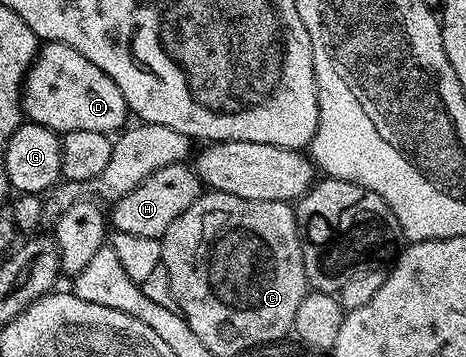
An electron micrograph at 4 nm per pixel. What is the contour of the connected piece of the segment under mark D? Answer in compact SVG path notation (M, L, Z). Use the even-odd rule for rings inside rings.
M47 42L40 47L23 82L21 107L30 123L52 128L60 134L73 130L115 134L129 120L125 94L117 90L117 82L105 70L93 66L89 58L77 54L73 46L61 42Z

